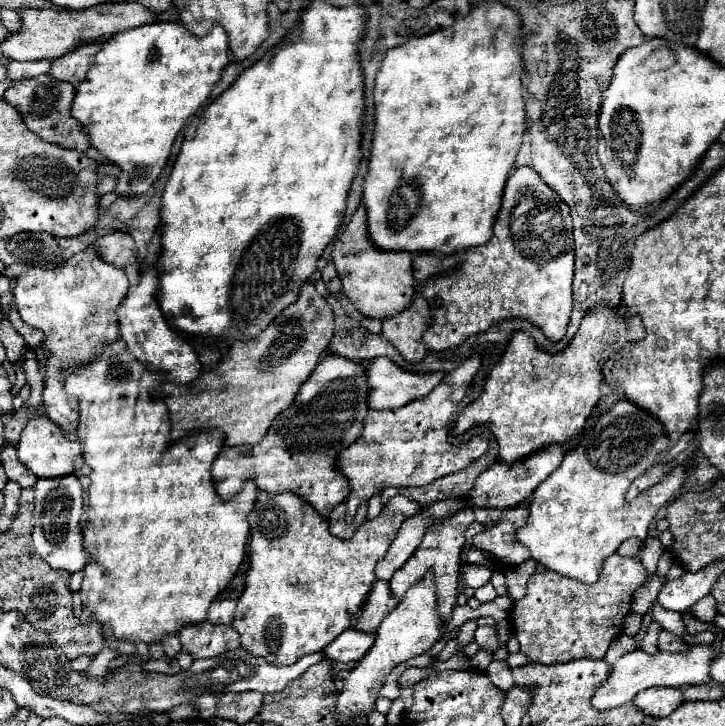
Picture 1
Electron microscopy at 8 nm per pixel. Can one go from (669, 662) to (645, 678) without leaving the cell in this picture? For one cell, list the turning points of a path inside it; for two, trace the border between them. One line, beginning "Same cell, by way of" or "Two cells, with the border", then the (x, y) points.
Same cell, by way of (654, 664)

